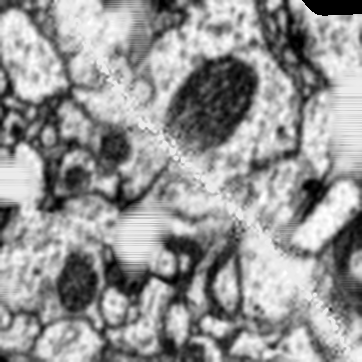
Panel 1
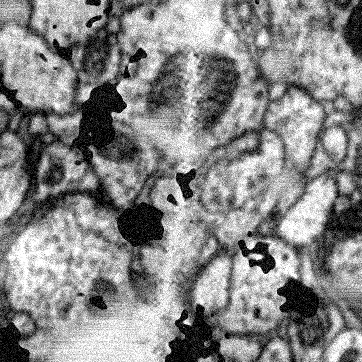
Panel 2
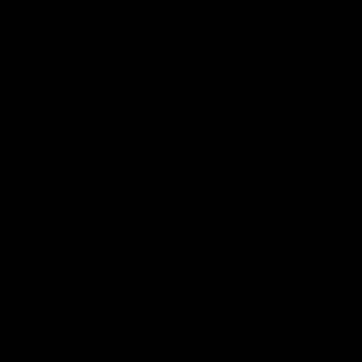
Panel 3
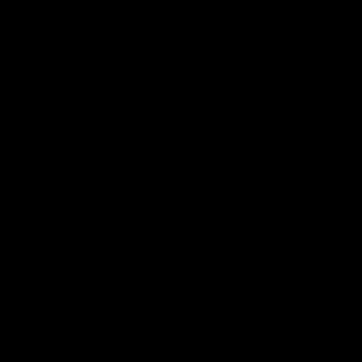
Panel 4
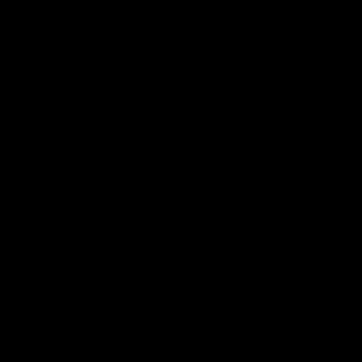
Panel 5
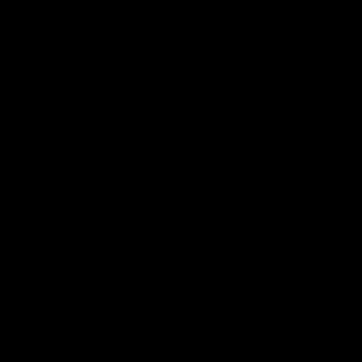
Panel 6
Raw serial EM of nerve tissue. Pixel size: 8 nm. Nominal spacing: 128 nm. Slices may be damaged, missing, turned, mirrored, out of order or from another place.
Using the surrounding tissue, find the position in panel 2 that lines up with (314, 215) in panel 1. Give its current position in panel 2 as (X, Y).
(291, 208)

